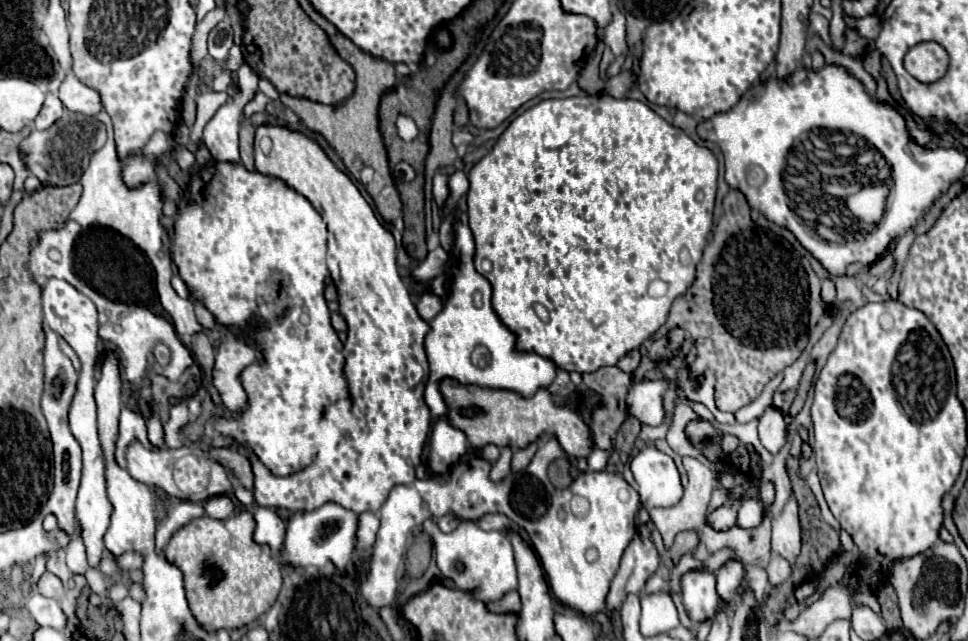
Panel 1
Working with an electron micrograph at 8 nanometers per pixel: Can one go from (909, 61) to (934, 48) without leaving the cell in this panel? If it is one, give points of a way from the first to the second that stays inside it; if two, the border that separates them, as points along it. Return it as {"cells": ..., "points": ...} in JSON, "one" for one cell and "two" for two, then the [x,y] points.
{"cells":"one","points":[[909,57]]}

